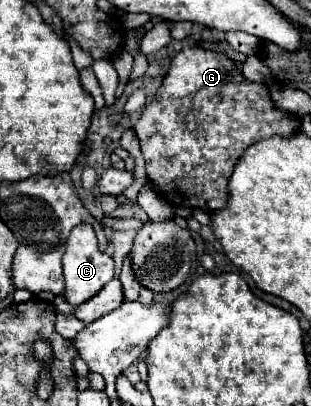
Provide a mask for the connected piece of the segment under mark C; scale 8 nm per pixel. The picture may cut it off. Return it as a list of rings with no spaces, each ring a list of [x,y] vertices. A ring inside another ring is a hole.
[[[78,224],[72,228],[72,234],[66,242],[66,254],[64,254],[62,266],[64,266],[64,278],[66,278],[64,296],[74,308],[86,302],[88,298],[92,298],[106,282],[114,278],[114,260],[106,252],[98,250],[96,234],[90,224]]]

